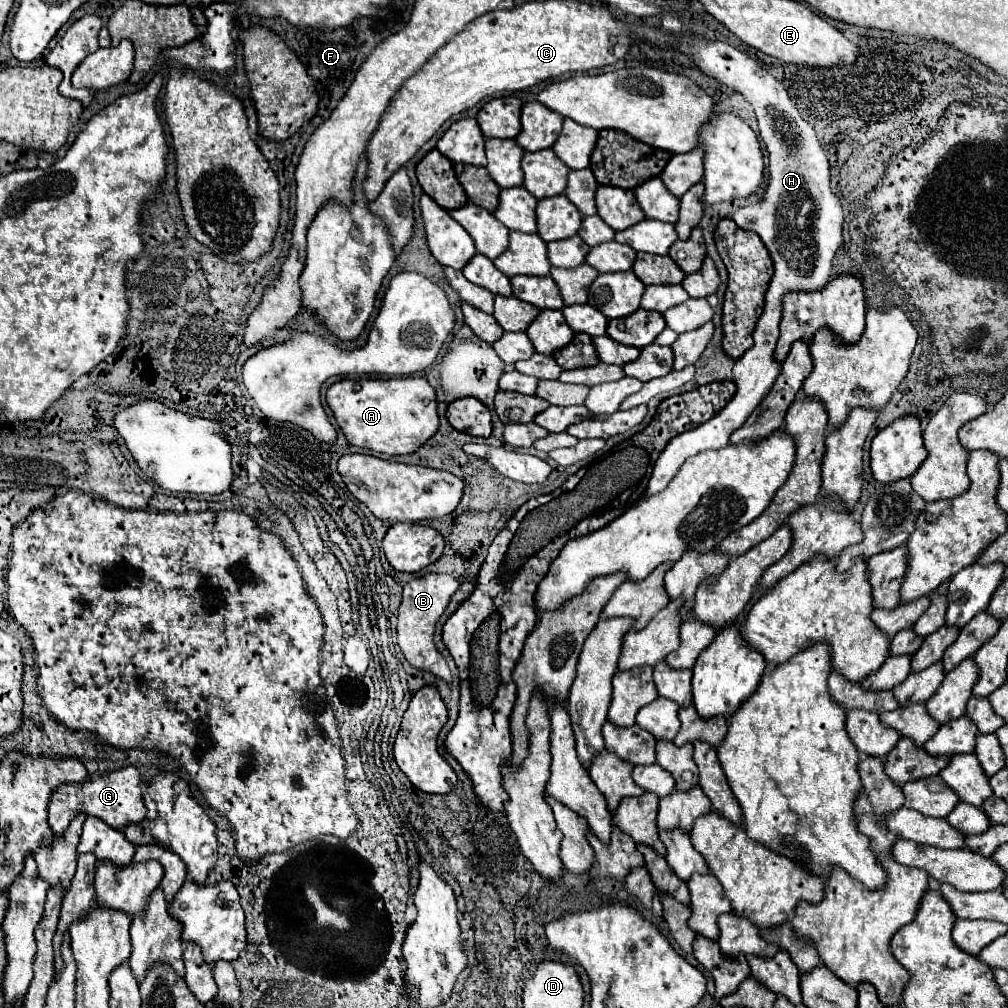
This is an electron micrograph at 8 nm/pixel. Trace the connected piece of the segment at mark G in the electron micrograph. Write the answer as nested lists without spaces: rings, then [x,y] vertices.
[[[127,766],[123,770],[107,772],[101,774],[93,780],[85,780],[81,784],[63,784],[55,794],[51,794],[49,800],[49,826],[55,834],[63,834],[67,830],[71,816],[77,812],[83,812],[87,816],[97,816],[109,826],[123,830],[129,822],[141,822],[145,818],[145,804],[143,804],[143,794],[141,794],[141,778],[139,770],[135,766]]]

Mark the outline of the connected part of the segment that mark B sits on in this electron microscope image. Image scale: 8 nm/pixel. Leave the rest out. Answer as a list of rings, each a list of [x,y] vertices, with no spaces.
[[[425,574],[421,578],[411,580],[409,584],[405,584],[403,588],[403,600],[401,606],[397,610],[397,634],[399,634],[399,648],[405,654],[407,662],[413,668],[419,670],[427,670],[443,680],[451,680],[451,670],[445,662],[445,658],[441,656],[441,652],[435,648],[433,642],[433,632],[435,632],[435,624],[441,618],[441,614],[445,612],[451,596],[459,590],[461,582],[449,574]]]

